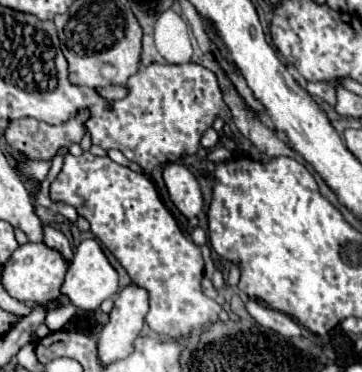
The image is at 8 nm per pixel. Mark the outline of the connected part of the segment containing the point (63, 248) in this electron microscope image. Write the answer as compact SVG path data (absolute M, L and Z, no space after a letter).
M43 226L43 232L45 232L45 246L57 250L57 252L63 256L63 260L71 262L73 250L71 250L71 244L69 244L69 240L65 238L65 234L59 232L59 230L55 230L53 226Z

